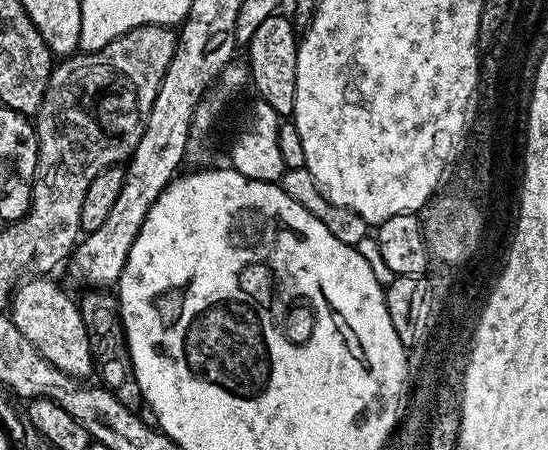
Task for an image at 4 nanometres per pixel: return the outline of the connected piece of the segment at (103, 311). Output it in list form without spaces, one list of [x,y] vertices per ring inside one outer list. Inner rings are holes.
[[[94,288],[80,298],[78,311],[84,320],[84,328],[90,337],[90,351],[95,360],[100,360],[96,366],[96,374],[101,385],[124,404],[124,408],[137,411],[143,405],[140,384],[134,375],[134,365],[130,359],[130,349],[126,343],[126,330],[122,326],[122,316],[118,312],[118,299],[113,293],[102,288]]]

